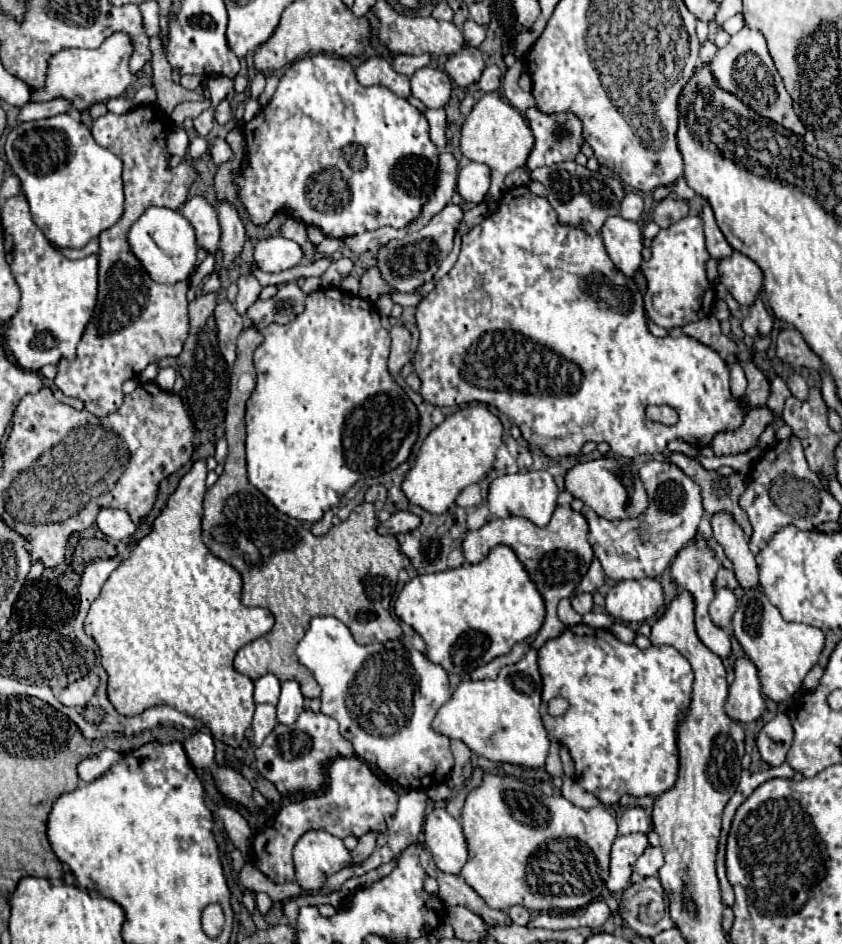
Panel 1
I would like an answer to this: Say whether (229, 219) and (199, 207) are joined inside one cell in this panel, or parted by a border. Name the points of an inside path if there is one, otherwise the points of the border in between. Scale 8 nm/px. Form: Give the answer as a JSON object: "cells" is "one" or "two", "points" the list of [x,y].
{"cells":"two","points":[[215,205],[218,214],[219,224],[221,227],[221,239],[219,249]]}

